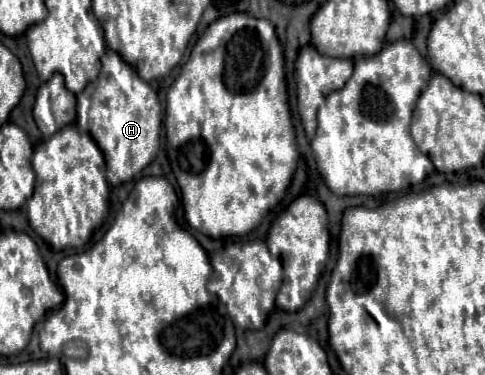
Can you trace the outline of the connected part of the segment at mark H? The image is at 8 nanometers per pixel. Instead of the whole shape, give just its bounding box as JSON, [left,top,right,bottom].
[77,50,162,186]

